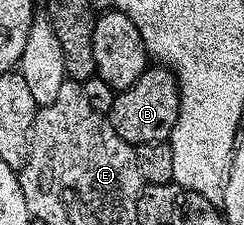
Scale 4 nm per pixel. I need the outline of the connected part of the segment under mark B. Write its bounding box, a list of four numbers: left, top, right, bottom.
[108,66,179,146]

